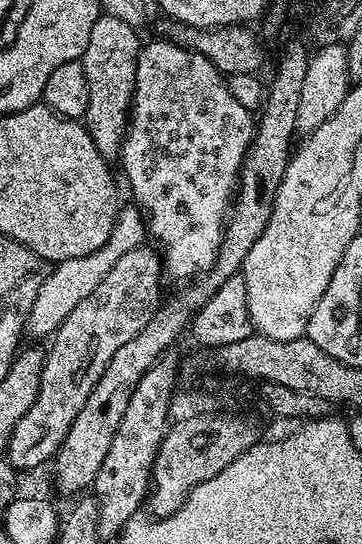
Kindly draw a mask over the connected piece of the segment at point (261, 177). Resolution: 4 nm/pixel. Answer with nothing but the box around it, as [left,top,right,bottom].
[53,50,311,495]

